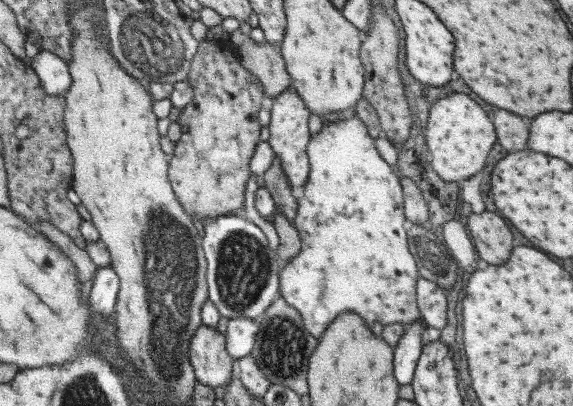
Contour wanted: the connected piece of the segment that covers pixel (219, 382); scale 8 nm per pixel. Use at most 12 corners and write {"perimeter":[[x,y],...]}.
{"perimeter":[[206,324],[191,341],[191,364],[213,388],[236,375],[226,333]]}

